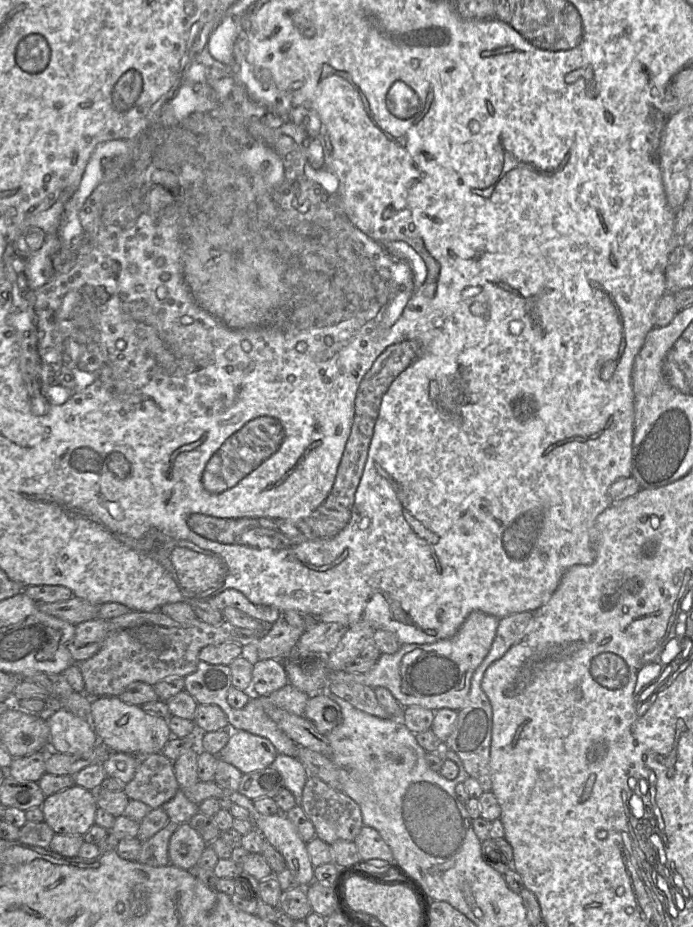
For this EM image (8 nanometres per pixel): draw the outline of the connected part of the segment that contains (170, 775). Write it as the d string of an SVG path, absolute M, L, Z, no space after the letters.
M162 753L140 757L137 771L123 791L130 800L141 801L151 809L161 808L180 789L173 762Z

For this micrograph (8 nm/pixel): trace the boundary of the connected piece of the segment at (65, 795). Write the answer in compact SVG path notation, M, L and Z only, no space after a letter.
M73 785L45 798L42 804L44 821L57 835L83 836L95 824L97 793Z

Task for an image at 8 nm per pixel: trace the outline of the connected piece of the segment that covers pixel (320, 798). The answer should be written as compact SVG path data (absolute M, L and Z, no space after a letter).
M312 775L305 783L300 806L313 824L316 837L329 845L337 840L354 841L364 825L360 807L353 799Z

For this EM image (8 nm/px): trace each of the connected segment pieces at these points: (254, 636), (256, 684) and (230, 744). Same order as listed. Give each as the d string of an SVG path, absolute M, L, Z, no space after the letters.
M130 611L108 620L108 633L100 650L89 659L76 663L84 680L84 694L91 698L102 696L119 696L130 684L144 682L150 685L166 677L185 677L194 672L200 664L198 655L202 648L208 645L218 645L224 642L235 642L243 647L255 645L265 635L265 631L243 629L223 621L219 625L211 625L198 618L180 623L161 611Z
M260 659L254 661L251 694L269 696L288 683L288 677L281 660Z
M232 731L218 758L247 774L269 767L277 755L267 738L247 731Z

